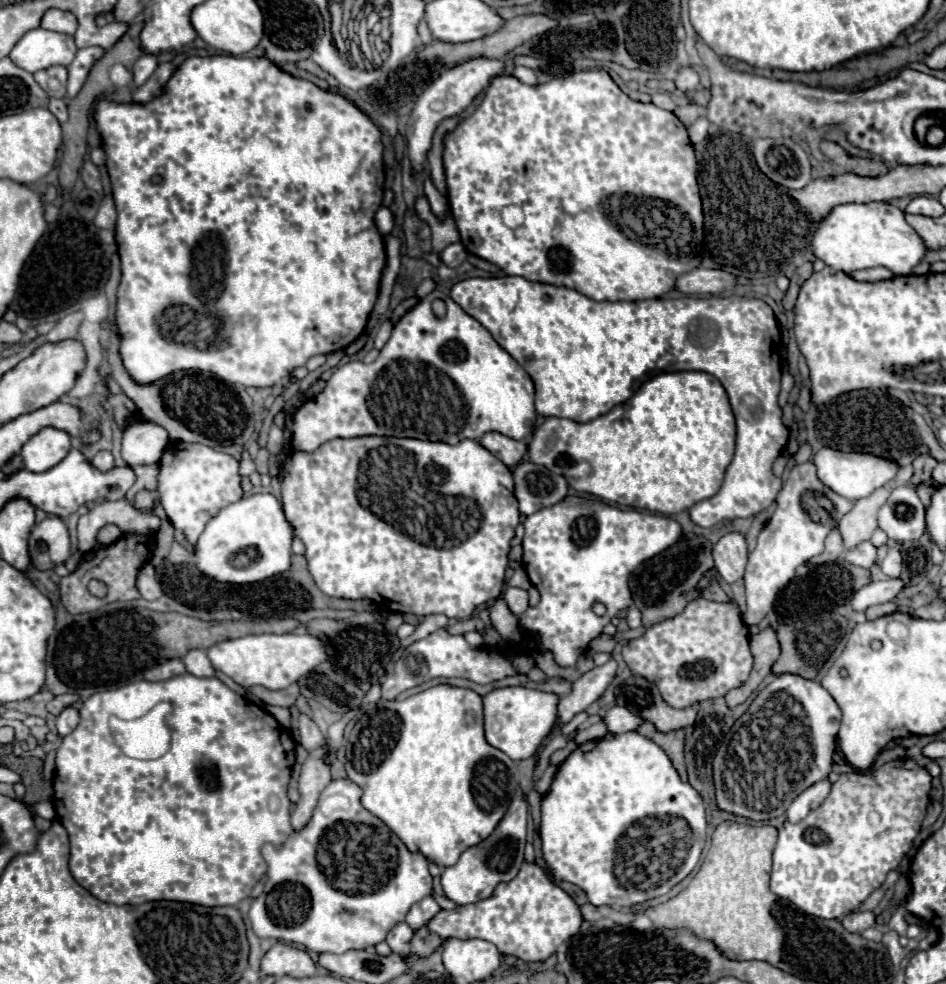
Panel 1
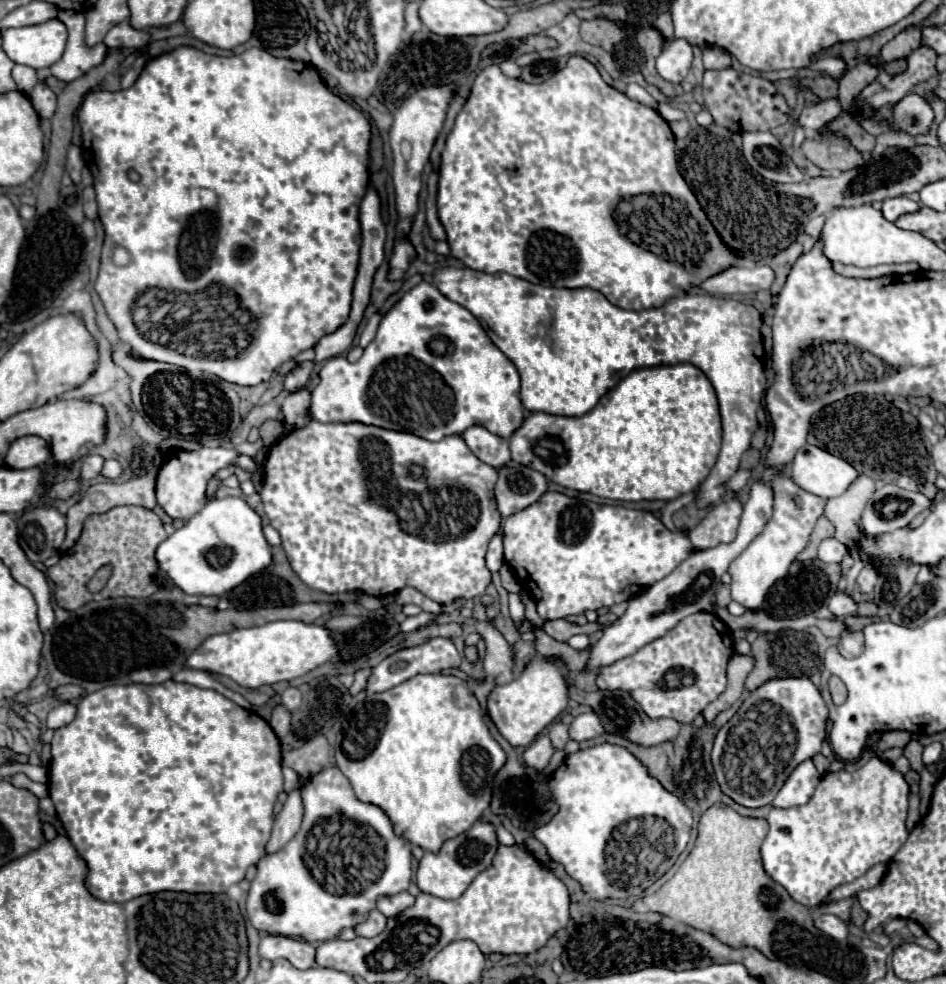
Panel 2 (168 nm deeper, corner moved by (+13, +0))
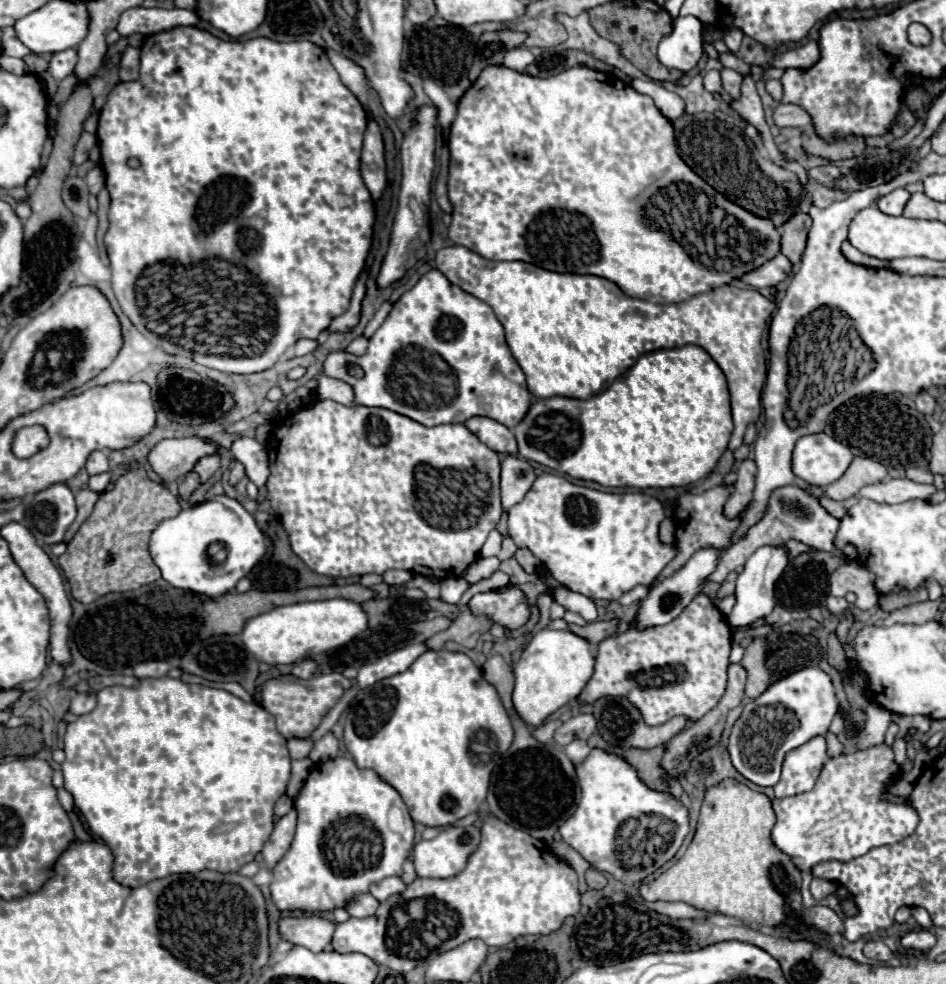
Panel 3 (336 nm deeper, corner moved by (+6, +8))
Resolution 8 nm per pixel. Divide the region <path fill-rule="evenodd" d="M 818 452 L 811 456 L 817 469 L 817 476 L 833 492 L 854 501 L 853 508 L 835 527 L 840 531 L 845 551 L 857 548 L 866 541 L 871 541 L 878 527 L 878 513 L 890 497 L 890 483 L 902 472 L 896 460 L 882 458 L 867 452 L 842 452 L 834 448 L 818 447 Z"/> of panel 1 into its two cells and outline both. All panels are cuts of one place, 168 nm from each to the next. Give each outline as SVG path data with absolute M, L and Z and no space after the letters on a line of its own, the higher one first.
M827 447L817 449L818 452L811 456L811 459L816 466L818 478L836 494L853 501L870 496L877 488L890 486L892 479L898 478L898 471L903 470L896 460L882 458L867 452L842 452Z
M890 486L877 488L870 496L855 500L853 508L835 527L840 531L845 551L857 548L866 541L871 541L878 527L878 513L890 497Z

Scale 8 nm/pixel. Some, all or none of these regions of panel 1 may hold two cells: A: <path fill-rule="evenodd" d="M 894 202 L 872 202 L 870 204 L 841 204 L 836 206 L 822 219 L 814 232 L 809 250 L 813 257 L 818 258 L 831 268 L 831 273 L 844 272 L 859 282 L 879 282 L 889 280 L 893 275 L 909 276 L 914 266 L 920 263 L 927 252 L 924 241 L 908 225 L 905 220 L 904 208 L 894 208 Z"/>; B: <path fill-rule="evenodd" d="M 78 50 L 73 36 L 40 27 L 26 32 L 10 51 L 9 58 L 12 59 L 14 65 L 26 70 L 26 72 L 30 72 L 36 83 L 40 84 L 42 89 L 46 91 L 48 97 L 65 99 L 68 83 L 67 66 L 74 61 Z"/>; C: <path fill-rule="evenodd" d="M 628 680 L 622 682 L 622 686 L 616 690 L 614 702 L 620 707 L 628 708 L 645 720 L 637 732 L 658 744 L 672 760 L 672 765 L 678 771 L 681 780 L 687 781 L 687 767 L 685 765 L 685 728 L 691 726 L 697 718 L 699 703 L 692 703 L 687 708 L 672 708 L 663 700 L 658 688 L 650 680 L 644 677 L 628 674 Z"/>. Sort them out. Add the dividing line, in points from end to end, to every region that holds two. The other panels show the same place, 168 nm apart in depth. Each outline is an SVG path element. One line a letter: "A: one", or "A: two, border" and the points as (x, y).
A: two, border (849, 274), (855, 269), (882, 266), (892, 275)
B: two, border (66, 67), (61, 64), (55, 64), (32, 74)
C: two, border (645, 721), (650, 722), (660, 731), (670, 731), (678, 727), (684, 729)

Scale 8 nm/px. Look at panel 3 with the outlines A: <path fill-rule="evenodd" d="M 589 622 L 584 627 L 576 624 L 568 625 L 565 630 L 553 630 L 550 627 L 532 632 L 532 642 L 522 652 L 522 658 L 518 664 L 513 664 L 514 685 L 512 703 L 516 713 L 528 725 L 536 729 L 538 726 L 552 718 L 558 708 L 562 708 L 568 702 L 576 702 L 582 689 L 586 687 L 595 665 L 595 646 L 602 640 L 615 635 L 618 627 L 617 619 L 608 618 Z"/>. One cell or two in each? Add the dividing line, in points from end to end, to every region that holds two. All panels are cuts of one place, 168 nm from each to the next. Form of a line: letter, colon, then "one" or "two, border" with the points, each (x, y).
A: two, border (566, 629), (586, 639), (594, 646)

